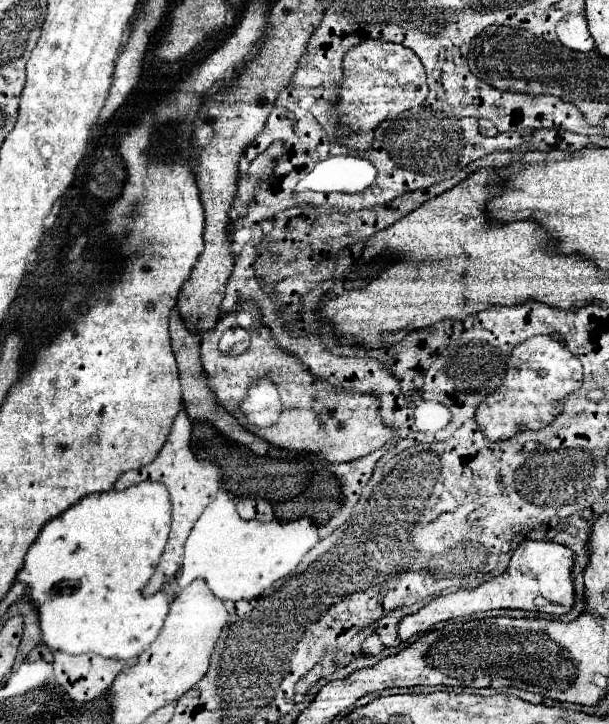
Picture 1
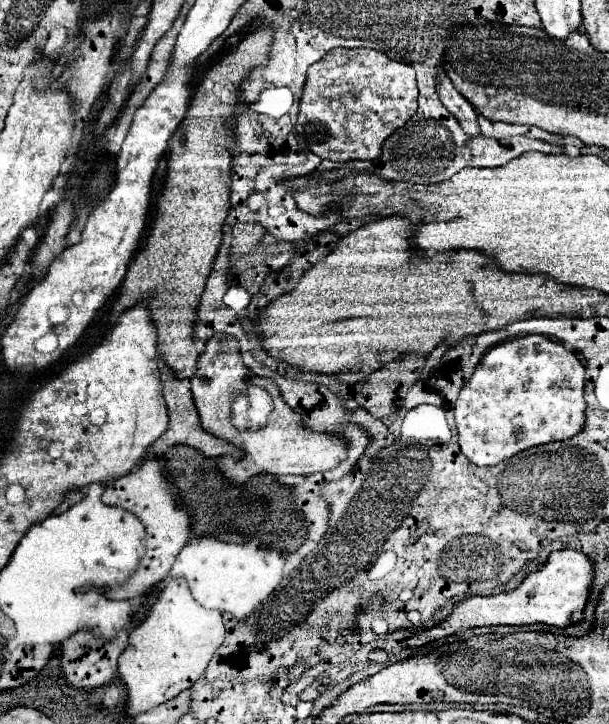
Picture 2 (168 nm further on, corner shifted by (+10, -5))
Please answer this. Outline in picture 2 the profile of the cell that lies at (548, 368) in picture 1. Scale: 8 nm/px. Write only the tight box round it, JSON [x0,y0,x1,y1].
[455,334,585,466]

